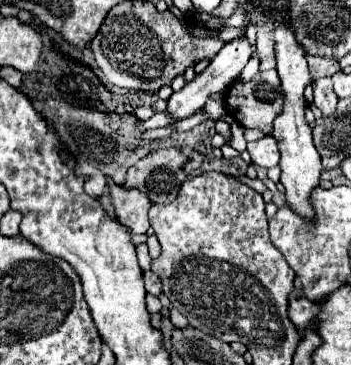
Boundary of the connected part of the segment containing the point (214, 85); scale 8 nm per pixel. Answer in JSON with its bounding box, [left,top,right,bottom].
[167,37,251,121]

